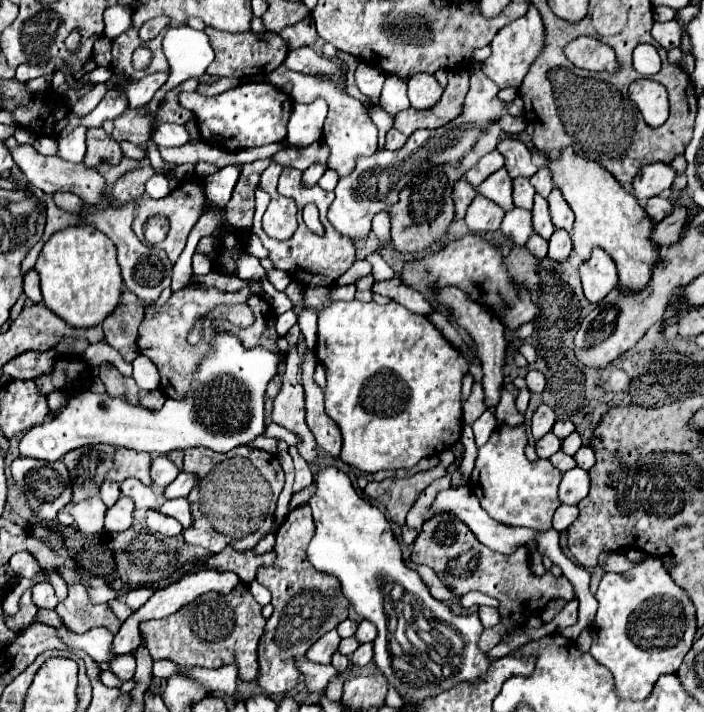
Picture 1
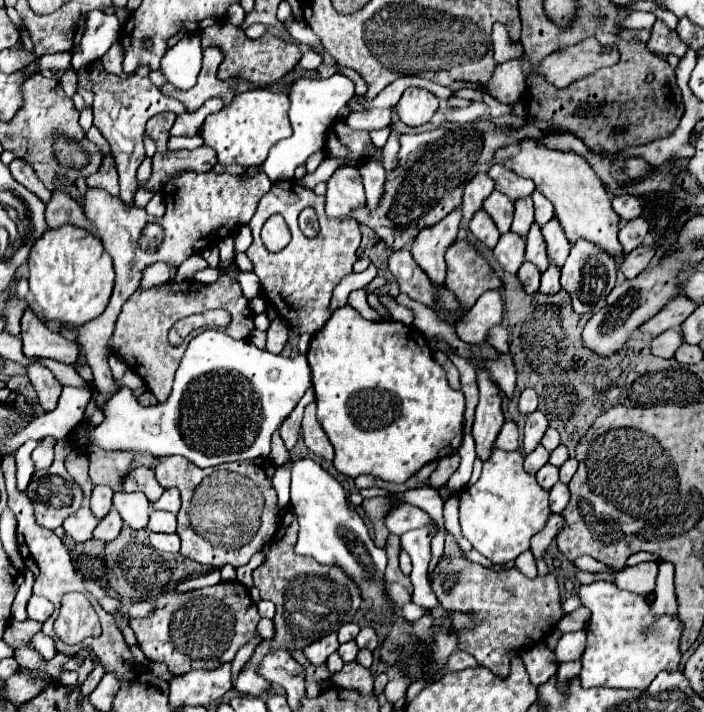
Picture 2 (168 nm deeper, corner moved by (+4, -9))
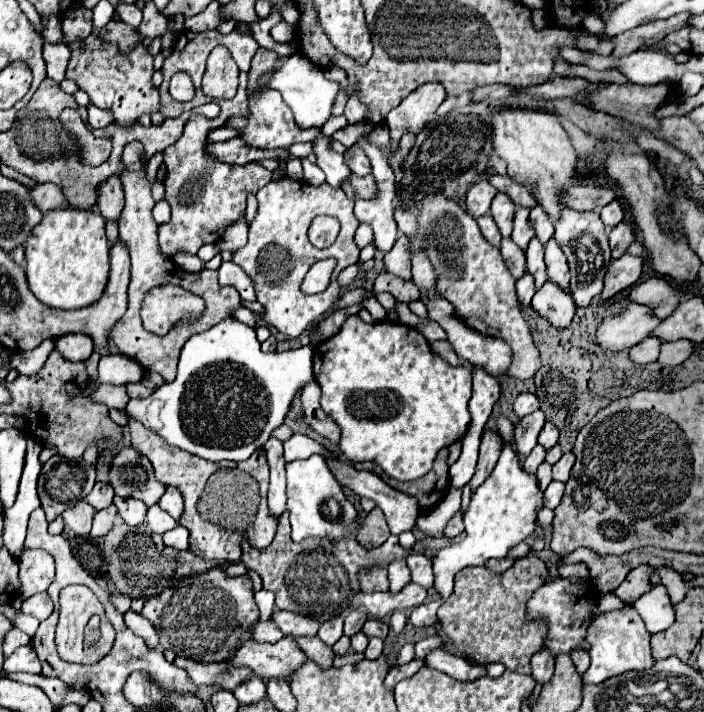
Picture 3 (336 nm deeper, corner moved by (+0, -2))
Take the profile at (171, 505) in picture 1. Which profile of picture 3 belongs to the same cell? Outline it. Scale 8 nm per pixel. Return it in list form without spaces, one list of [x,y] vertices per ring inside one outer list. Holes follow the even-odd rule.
[[[154,504],[154,506],[148,508],[146,522],[148,522],[148,526],[150,526],[156,534],[164,534],[164,532],[168,532],[168,530],[172,530],[172,528],[178,526],[178,522],[176,522],[168,512],[164,512],[158,504]]]

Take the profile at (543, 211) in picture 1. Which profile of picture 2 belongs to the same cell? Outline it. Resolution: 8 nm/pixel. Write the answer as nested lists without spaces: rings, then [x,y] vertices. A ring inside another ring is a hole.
[[[534,221],[528,237],[526,237],[526,259],[532,261],[540,271],[544,271],[548,267],[548,255],[546,255],[546,241],[542,237],[542,229],[540,225]]]

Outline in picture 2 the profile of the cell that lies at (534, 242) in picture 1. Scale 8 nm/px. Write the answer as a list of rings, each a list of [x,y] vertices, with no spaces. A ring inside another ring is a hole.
[[[524,261],[522,267],[518,269],[518,277],[520,277],[526,293],[538,291],[538,285],[540,285],[540,269],[538,269],[534,263]]]

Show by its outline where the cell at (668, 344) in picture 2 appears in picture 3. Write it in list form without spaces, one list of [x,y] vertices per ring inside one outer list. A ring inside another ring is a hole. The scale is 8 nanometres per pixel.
[[[644,338],[642,342],[638,342],[636,346],[632,346],[628,350],[628,358],[636,366],[644,366],[644,364],[656,362],[656,354],[660,352],[660,344],[662,342],[656,342],[656,338]]]

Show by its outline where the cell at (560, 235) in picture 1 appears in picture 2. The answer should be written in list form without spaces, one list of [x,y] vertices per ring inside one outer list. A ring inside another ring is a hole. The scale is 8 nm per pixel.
[[[550,263],[550,267],[542,273],[540,291],[542,293],[556,293],[556,291],[560,291],[560,267],[558,265]]]

